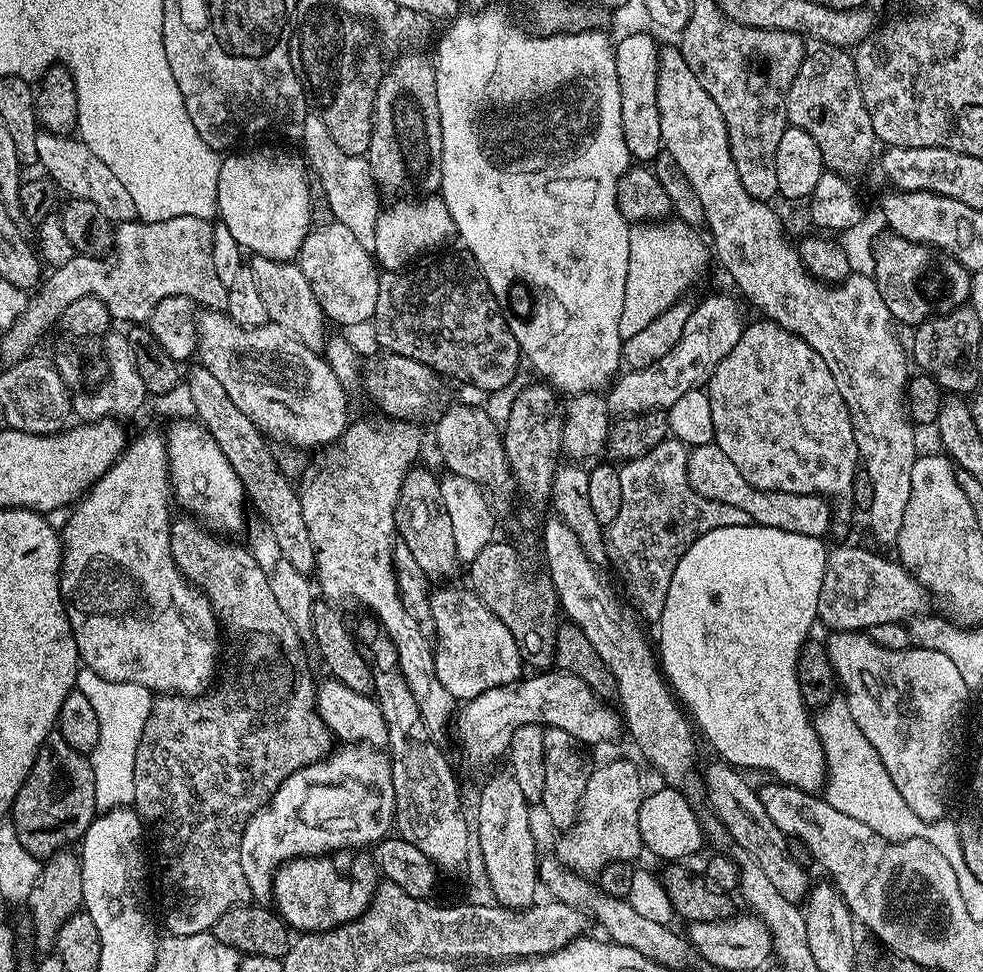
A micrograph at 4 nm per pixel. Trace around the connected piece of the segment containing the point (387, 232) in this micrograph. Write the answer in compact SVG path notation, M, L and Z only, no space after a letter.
M428 194L423 198L412 198L407 202L400 202L393 212L381 211L376 223L374 234L374 259L385 272L398 272L405 267L411 256L419 252L432 254L440 248L448 239L456 236L456 227L452 221L452 215L443 199L436 194Z

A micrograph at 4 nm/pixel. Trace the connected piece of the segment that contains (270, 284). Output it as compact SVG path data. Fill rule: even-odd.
M252 256L250 275L258 286L258 294L262 294L262 303L266 305L269 321L289 332L299 344L306 346L310 351L323 353L326 343L326 317L318 298L314 298L314 290L310 290L310 282L306 282L306 274L302 274L299 263Z

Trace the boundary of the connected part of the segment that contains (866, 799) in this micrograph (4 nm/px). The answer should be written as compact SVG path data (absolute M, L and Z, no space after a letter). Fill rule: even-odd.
M836 694L831 701L815 713L816 733L822 742L824 751L824 767L826 783L822 789L823 799L827 800L834 810L842 810L850 818L858 818L858 822L866 822L870 830L882 834L887 840L925 840L930 842L946 856L960 856L960 833L955 819L927 821L918 818L910 806L906 806L906 798L898 794L898 786L886 774L886 766L882 766L882 758L878 758L878 750L870 746L866 734L858 730L858 722L854 722L854 714L850 714L848 703L843 695Z

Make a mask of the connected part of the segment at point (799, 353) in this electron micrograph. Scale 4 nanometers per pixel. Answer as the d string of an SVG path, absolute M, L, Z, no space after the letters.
M760 318L757 321L757 324L749 323L745 327L743 334L738 338L738 346L734 346L734 350L724 355L722 362L708 379L706 391L710 398L710 415L714 417L714 430L716 431L714 443L720 447L722 454L726 454L726 458L730 458L730 462L734 462L734 466L738 466L738 474L742 474L742 478L746 478L750 486L760 488L764 492L814 494L825 498L847 497L851 493L852 483L860 464L860 451L854 442L852 415L848 412L846 402L842 402L842 394L838 394L838 386L834 382L834 374L830 374L830 366L822 362L822 354L815 352L806 341L795 336L793 332L788 332L767 318Z

